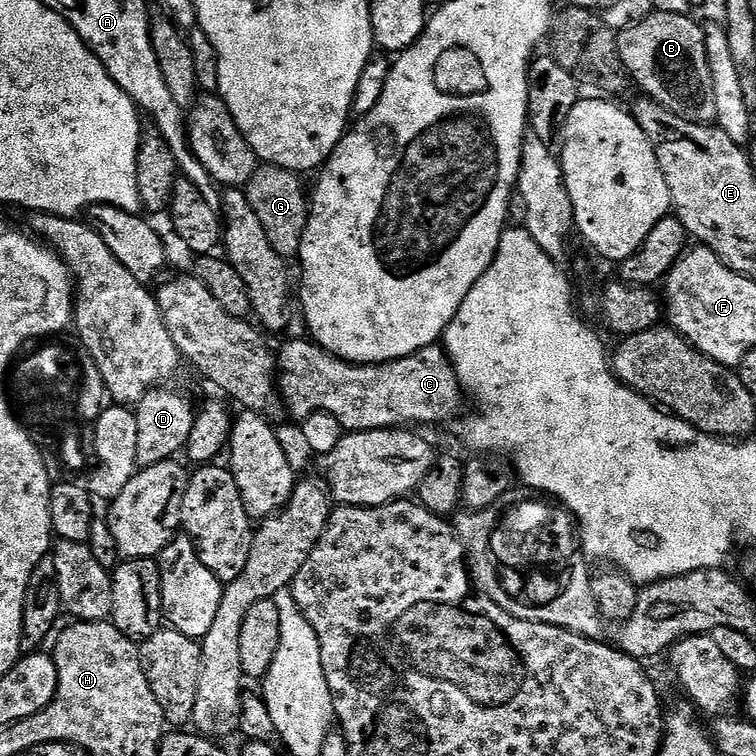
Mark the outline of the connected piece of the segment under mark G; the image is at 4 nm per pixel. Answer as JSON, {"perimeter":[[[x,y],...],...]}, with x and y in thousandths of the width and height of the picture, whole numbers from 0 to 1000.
{"perimeter":[[[345,216],[325,245],[328,266],[331,272],[336,272],[336,283],[341,283],[341,294],[347,294],[352,304],[352,315],[357,315],[357,325],[377,341],[396,340],[399,310],[410,284],[410,259],[405,249],[402,254],[402,243],[397,238],[401,237],[393,229]]]}

